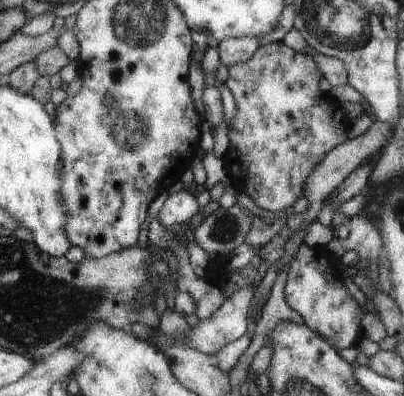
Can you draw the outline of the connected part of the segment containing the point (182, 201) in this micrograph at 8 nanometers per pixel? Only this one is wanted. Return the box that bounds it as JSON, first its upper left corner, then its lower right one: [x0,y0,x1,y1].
[154,187,199,229]

